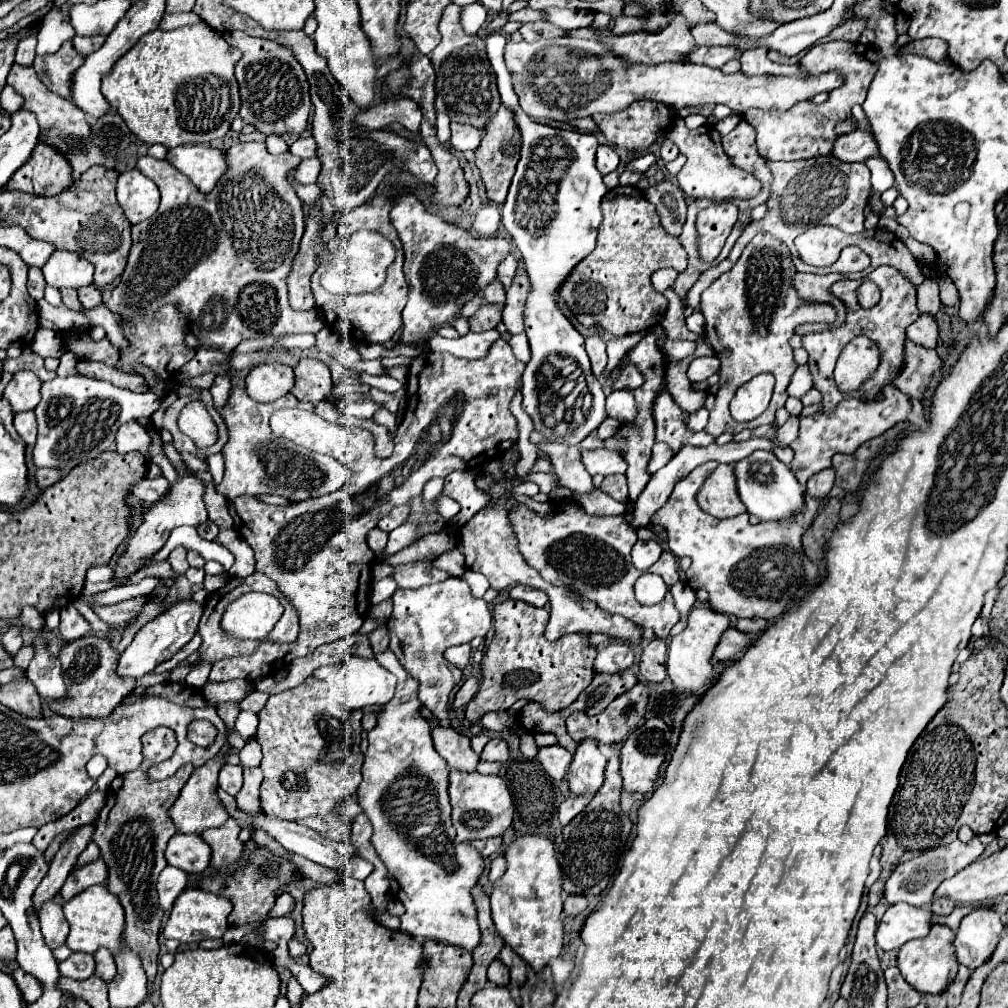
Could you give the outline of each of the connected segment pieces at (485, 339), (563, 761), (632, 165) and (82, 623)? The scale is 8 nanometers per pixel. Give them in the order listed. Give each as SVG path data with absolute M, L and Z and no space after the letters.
M496 329L490 331L480 331L480 333L466 333L458 339L444 339L440 335L434 335L428 341L430 351L448 351L456 357L466 357L466 359L474 359L474 357L484 357L484 353L488 351L488 345L492 345L492 341L496 341L500 337L500 333Z
M548 745L540 747L536 759L540 761L542 769L552 777L552 779L562 779L568 771L568 765L572 761L572 755L560 747L560 745Z
M647 153L631 161L628 164L628 169L630 169L630 171L638 171L639 173L644 173L644 171L646 171L651 165L653 165L655 161L655 155L653 153Z
M68 605L68 609L64 609L64 613L60 613L60 635L64 641L72 641L72 639L80 639L90 631L90 623L78 613L78 609L74 605Z

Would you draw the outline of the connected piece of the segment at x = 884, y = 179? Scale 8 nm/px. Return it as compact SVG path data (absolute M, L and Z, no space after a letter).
M880 157L878 159L868 159L866 165L870 169L871 184L875 191L883 193L893 186L895 180L894 175L888 169L888 163L884 159L880 159Z

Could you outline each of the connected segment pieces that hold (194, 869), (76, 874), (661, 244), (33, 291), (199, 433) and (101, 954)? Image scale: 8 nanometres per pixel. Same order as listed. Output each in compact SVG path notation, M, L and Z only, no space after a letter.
M176 833L168 841L166 861L186 873L202 873L210 865L210 849L200 835L180 835Z
M98 859L92 865L84 865L80 869L74 869L68 875L64 887L60 889L60 897L64 901L68 901L76 893L80 893L80 891L84 891L84 889L88 889L92 885L102 885L106 881L108 881L108 865L102 859Z
M620 185L608 191L600 209L604 219L598 227L596 249L572 269L558 293L584 327L600 325L614 337L646 331L660 323L668 307L668 299L654 289L650 275L662 267L684 271L688 257L678 237L660 225L656 207L644 199L638 187Z
M30 267L28 271L28 293L35 301L39 301L44 297L46 281L42 275L40 267Z
M190 401L178 415L178 427L198 443L198 449L208 449L218 441L218 427L208 415L202 401Z
M98 949L94 953L94 959L96 959L96 975L100 979L104 979L106 983L110 983L116 975L116 963L114 963L112 955L108 953L108 949Z

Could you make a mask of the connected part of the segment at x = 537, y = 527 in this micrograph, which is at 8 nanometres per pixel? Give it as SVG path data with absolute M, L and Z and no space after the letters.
M572 501L564 503L562 509L554 509L548 517L540 517L526 505L518 505L512 509L508 519L520 541L520 553L528 565L538 569L544 581L552 585L574 581L572 587L578 589L580 597L594 601L600 609L628 617L640 627L650 627L654 629L656 637L668 637L670 629L678 621L672 593L668 591L666 597L652 607L640 605L634 597L634 583L640 577L640 571L630 561L636 531L628 525L626 519L588 515Z

